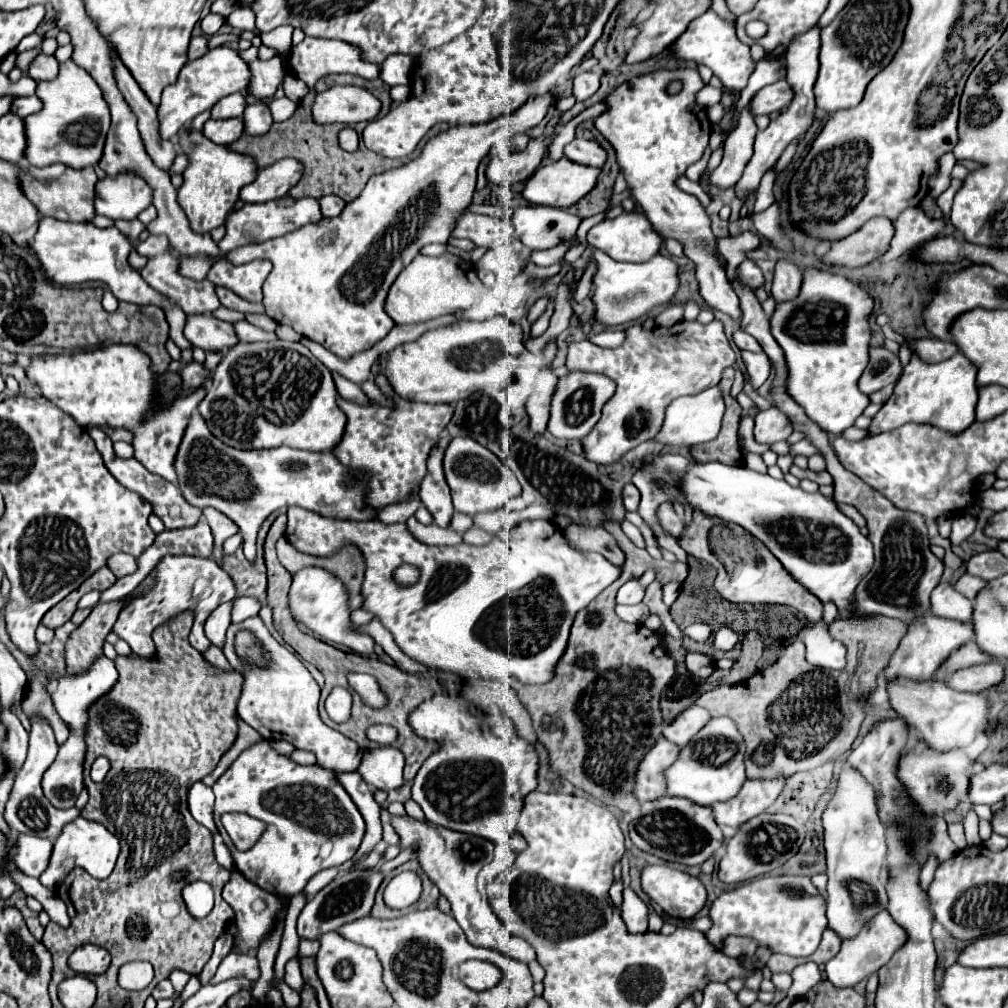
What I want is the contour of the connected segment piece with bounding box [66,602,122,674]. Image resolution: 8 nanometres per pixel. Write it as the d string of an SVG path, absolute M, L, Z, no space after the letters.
M122 602L96 604L90 616L70 634L66 642L66 674L84 674L102 656L106 634L116 622Z

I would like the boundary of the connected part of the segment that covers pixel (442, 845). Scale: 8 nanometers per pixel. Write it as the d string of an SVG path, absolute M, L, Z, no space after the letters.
M392 816L391 825L400 834L400 846L402 848L416 844L416 848L418 848L416 858L418 858L422 870L440 888L440 894L444 894L450 900L452 916L456 918L456 922L464 930L470 944L500 950L500 952L508 954L510 958L524 962L524 964L530 964L530 960L536 960L536 952L532 950L532 946L528 946L528 942L524 942L524 938L512 936L504 928L500 918L496 918L494 910L490 908L488 900L476 888L476 874L494 856L494 844L492 842L488 842L484 838L460 834L454 830L444 830L442 826L436 826L432 822L418 822L414 818L398 818L398 816L394 818Z

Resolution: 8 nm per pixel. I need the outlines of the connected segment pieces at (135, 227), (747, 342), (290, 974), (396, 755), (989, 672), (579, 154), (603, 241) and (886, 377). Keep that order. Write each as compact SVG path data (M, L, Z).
M137 218L130 221L117 220L115 221L115 227L117 227L124 235L128 236L132 241L137 241L140 233L146 229L146 226Z
M736 330L734 332L734 342L740 350L748 350L748 352L762 352L762 346L756 342L756 338L752 338L750 334L746 334L744 330Z
M298 957L289 960L285 966L284 982L290 988L296 988L300 992L300 986L304 986L304 979L302 977L300 963Z
M386 746L366 750L358 766L358 772L364 778L364 782L370 784L374 790L390 792L400 790L406 784L402 768L404 768L404 756L400 754L400 750Z
M992 660L992 662L984 662L984 664L956 670L948 678L946 684L958 692L982 692L982 690L998 684L1002 680L1002 674L1004 674L1002 664Z
M574 138L570 144L566 144L564 156L576 164L592 166L592 168L600 168L606 160L606 152L600 144L596 144L592 140L578 140L578 138Z
M624 212L616 218L608 218L596 224L594 228L590 228L586 240L590 246L604 250L608 256L626 262L646 262L648 258L658 254L658 248L662 244L660 234L650 226L648 218L644 214L630 214L630 212Z
M870 348L870 360L858 380L858 388L864 394L872 394L888 384L894 384L900 376L900 360L886 348Z

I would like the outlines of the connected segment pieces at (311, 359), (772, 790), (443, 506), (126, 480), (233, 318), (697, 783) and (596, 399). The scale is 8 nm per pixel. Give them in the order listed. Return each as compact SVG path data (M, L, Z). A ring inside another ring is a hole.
M238 342L220 362L220 394L212 394L212 410L198 410L208 430L224 444L240 450L288 446L312 452L330 452L344 432L346 416L336 406L336 388L330 370L300 342Z
M786 776L764 778L764 780L746 780L744 782L744 822L756 814L762 814L784 790Z
M442 440L432 450L432 454L428 458L428 478L424 478L424 482L420 486L420 500L424 502L428 512L432 514L434 522L442 528L446 528L450 524L450 518L452 518L452 512L454 512L450 488L448 488L444 468L442 468L446 446L448 444Z
M90 428L88 434L90 434L90 438L96 442L96 448L98 448L98 452L102 454L104 464L108 466L110 474L112 474L116 480L120 480L122 486L126 486L126 488L132 490L132 492L138 492L144 500L148 500L148 502L154 506L154 514L164 522L164 526L166 526L168 530L194 526L194 524L199 521L202 510L196 510L194 506L188 506L188 502L184 502L182 494L178 492L178 488L176 488L172 482L168 482L168 480L164 480L164 478L160 478L160 476L148 472L136 458L118 458L118 456L114 454L112 440L110 440L100 428Z
M220 306L218 310L214 310L214 312L212 312L212 316L218 318L219 320L231 323L245 320L245 314L240 314L240 312L235 310L228 310L228 308L224 308L224 306Z
M736 738L736 742L738 742L740 750L736 752L736 758L732 758L732 762L728 762L728 766L704 766L692 754L694 742L684 746L680 750L680 758L662 772L666 778L666 794L668 796L682 796L682 798L688 798L688 800L702 804L702 806L710 806L714 802L734 798L738 794L742 782L746 780L746 774L744 774L744 748L746 746L738 738Z
M570 372L566 378L558 380L558 388L552 396L550 422L548 432L556 438L578 438L582 440L592 432L596 422L600 420L604 402L609 400L616 389L615 383L602 374L586 374L586 372Z

